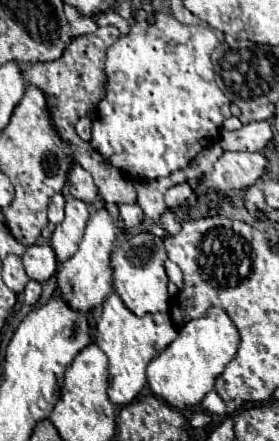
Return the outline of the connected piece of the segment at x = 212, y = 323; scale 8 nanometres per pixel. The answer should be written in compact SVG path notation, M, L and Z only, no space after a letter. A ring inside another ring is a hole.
M210 308L206 316L186 322L180 328L178 338L148 364L146 376L150 390L172 408L198 406L214 388L214 382L224 372L226 364L234 358L238 342L238 330L228 314L222 308Z

